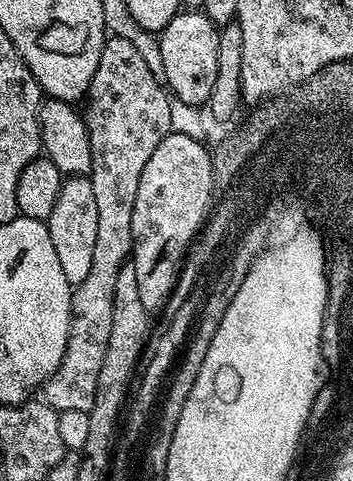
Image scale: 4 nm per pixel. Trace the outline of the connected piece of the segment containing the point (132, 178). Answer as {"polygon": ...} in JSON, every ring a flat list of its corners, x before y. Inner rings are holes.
{"polygon":[[107,36,106,45,102,48,100,55,100,67,96,71,96,75,90,84,90,92,88,94,88,102,90,106,84,109,86,126,92,143,92,167,89,171,89,179,92,183,92,191,96,194,96,211,100,211,100,227,98,228,98,238,96,239,96,255,92,263,92,271,88,271,88,279,84,279,84,283,73,286,70,302,72,303,72,319,70,320,70,334,68,335,68,347,64,351,64,359,60,363,60,367,56,372,49,377,45,385,42,386,40,393,46,404,57,409,59,413,64,411,84,411,90,412,93,406,93,401,96,399,97,380,100,374,100,367,103,366,104,355,108,350,108,339,111,338,112,330,112,315,113,315,113,299,116,295,116,277,120,273,122,265,127,263,134,248,134,240,132,239,132,207,136,207,136,190,140,187,140,175,144,175,144,166,147,165,148,159,152,156,152,151,156,151,156,147,160,147,160,143,171,133,170,124,172,123,172,104,171,94,161,80,152,75,152,71,148,71,148,66,144,63,143,56,140,55,136,47,128,40,118,38,116,36]]}

